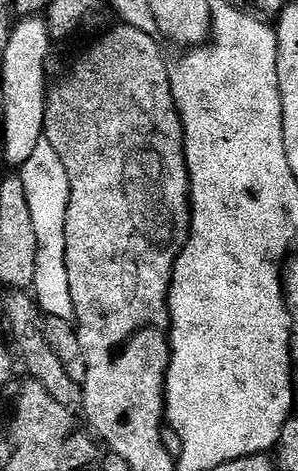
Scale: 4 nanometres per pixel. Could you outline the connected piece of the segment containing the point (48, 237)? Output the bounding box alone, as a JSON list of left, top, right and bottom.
[21,142,74,319]

